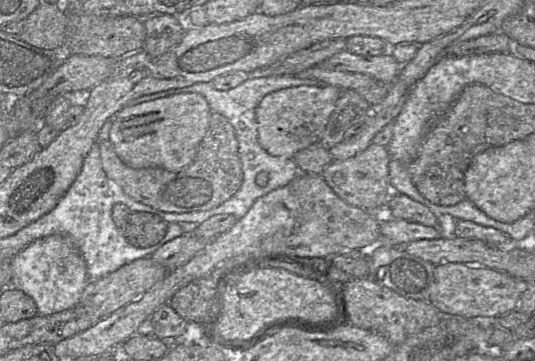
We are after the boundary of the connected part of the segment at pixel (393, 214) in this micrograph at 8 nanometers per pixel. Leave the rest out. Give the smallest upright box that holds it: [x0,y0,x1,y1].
[385,193,440,232]

